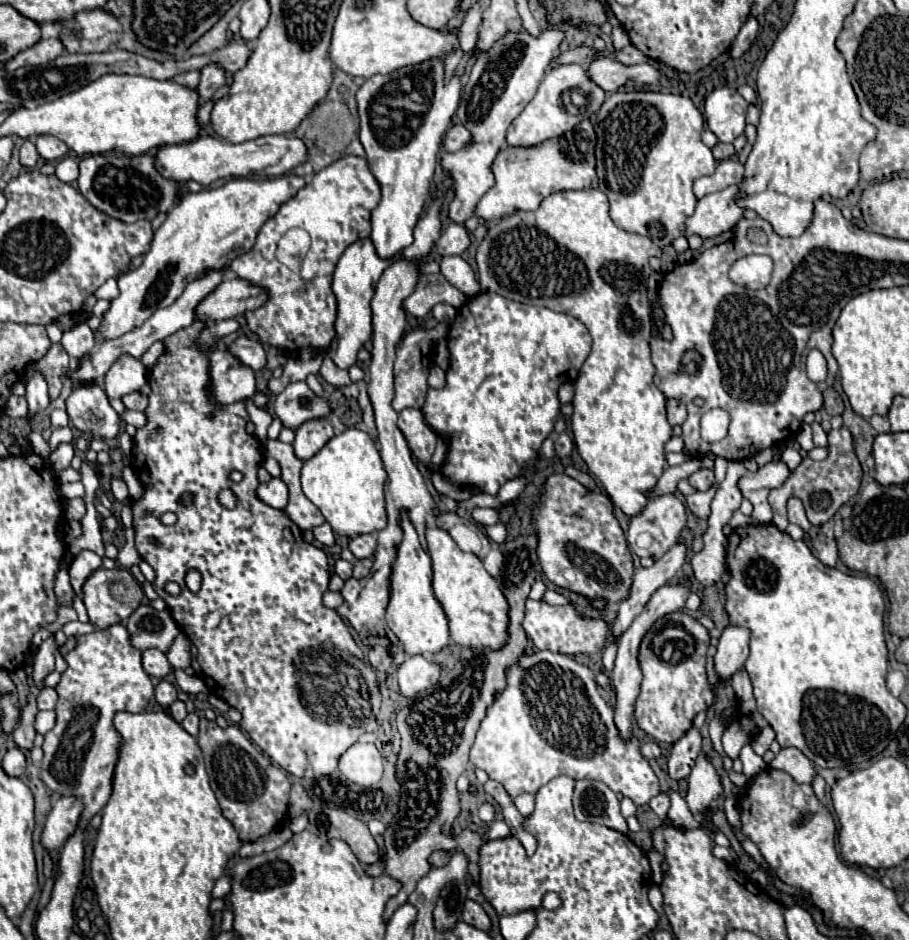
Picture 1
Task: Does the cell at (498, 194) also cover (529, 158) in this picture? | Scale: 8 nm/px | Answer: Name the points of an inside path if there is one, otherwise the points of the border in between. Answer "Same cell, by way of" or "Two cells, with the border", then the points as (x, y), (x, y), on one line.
Same cell, by way of (513, 174)

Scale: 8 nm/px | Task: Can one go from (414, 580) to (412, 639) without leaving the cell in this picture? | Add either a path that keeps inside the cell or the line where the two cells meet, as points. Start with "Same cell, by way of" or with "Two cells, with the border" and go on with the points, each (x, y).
Same cell, by way of (413, 639)

